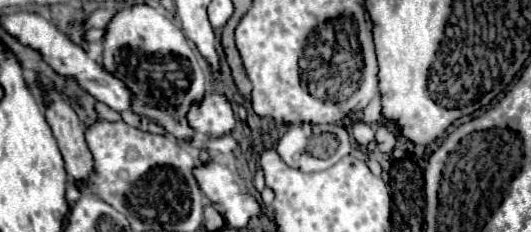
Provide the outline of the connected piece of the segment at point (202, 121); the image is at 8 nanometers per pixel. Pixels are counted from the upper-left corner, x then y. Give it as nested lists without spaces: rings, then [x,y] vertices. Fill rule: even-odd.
[[[209,90],[203,98],[203,104],[191,106],[187,120],[197,132],[209,138],[217,138],[233,130],[237,116],[233,114],[231,104],[227,102],[225,96]]]

